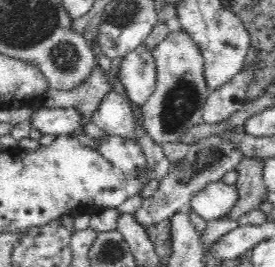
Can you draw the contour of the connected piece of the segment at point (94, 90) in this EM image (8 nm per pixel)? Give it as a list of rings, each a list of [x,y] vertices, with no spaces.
[[[95,64],[92,68],[91,74],[83,81],[82,84],[78,85],[78,87],[74,87],[74,89],[62,91],[49,87],[44,92],[42,107],[78,108],[78,110],[80,110],[80,114],[82,114],[82,124],[74,131],[74,134],[85,134],[82,125],[91,121],[92,114],[98,109],[100,102],[104,99],[104,96],[110,89],[112,89],[112,84],[108,81],[108,74],[102,70],[102,66]]]

